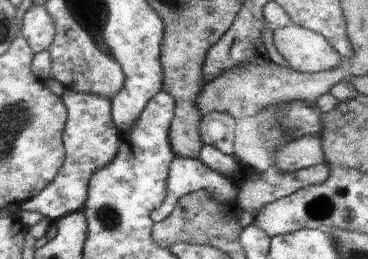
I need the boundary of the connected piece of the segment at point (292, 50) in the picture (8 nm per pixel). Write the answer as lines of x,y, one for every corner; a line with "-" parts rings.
291,23
273,33
276,50
295,72
316,75
341,64
341,57
319,33

